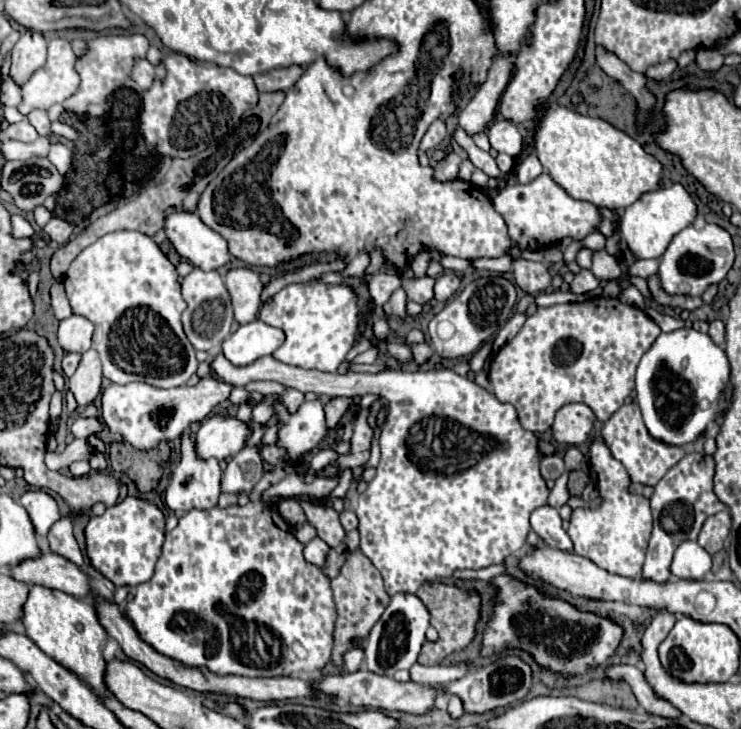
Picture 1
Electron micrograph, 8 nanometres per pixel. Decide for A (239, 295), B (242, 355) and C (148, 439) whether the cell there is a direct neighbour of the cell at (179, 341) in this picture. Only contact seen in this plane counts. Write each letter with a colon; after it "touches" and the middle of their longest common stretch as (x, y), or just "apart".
A: apart
B: apart
C: touches (151, 384)

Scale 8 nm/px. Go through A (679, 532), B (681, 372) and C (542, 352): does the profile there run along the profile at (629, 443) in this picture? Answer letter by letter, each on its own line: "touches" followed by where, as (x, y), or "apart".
A: touches (672, 466)
B: touches (650, 433)
C: touches (614, 413)

